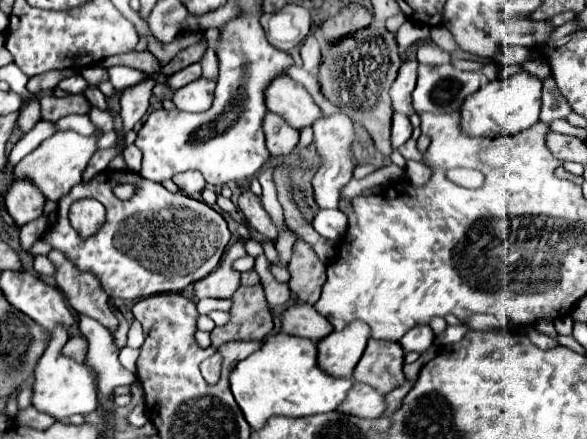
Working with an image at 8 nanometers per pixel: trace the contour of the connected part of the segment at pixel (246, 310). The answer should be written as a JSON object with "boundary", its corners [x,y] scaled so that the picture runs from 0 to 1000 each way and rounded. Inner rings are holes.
{"boundary":[[[445,649],[407,654],[397,672],[394,731],[383,745],[359,754],[359,786],[373,790],[380,777],[448,777],[465,754],[465,722]]]}

